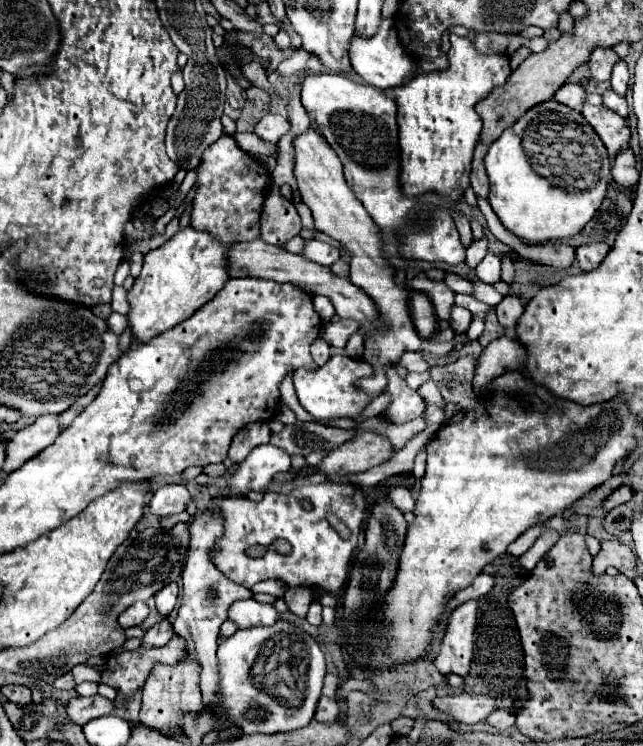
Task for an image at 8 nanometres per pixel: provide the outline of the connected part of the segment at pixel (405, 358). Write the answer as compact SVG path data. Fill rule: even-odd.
M405 352L397 365L417 373L424 373L429 369L428 363L422 359L419 352Z

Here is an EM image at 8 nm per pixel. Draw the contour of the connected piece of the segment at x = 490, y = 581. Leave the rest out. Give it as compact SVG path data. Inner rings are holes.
M480 574L468 588L460 590L454 598L456 598L460 604L464 604L464 602L468 602L468 600L476 600L476 598L488 594L488 592L492 590L492 586L494 586L494 578L492 578L490 574Z

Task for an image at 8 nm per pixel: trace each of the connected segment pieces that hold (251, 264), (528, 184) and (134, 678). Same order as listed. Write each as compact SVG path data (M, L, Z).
M256 238L256 240L250 240L250 242L232 244L228 248L226 260L228 260L228 274L230 274L230 278L252 276L252 278L274 280L274 282L280 282L280 284L282 282L290 282L290 284L300 286L302 290L306 290L306 292L310 292L314 296L318 296L318 294L328 296L332 300L334 308L336 308L336 314L340 318L354 318L364 332L370 332L374 328L374 324L376 324L376 318L378 318L376 304L360 288L356 288L348 278L334 276L330 272L330 268L314 264L314 262L306 260L300 254L290 254L284 248L280 248L280 246L272 246L272 244L266 244L264 240Z
M546 100L534 106L520 120L516 120L514 126L506 128L502 136L488 148L484 166L490 178L488 200L496 216L510 232L532 244L562 240L578 234L600 208L608 186L606 176L610 174L610 158L598 134L592 130L592 126L584 120L580 112L556 100Z
M174 636L166 646L150 646L150 648L138 648L138 650L122 650L114 656L108 656L104 660L102 666L88 666L88 664L80 664L72 670L74 674L74 682L82 684L82 682L96 682L96 684L108 684L112 688L116 688L126 700L132 698L140 688L144 688L144 682L148 678L148 674L152 672L154 664L168 664L174 666L180 660L186 658L184 652L184 640L180 636Z

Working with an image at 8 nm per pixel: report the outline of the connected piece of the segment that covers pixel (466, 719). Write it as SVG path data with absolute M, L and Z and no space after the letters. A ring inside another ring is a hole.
M458 694L458 696L444 696L432 700L434 708L446 712L460 724L476 724L488 718L492 710L496 710L496 700L490 696L476 696L476 694Z

